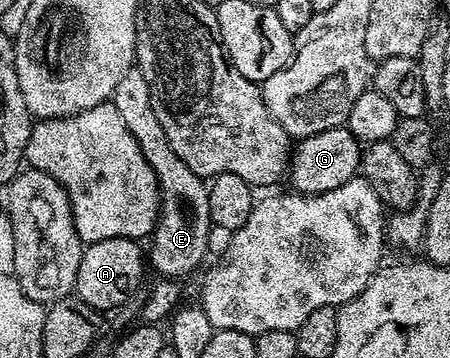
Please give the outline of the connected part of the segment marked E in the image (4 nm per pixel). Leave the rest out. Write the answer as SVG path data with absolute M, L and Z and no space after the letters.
M137 65L128 68L124 73L124 77L120 77L120 85L116 85L112 102L116 113L120 113L120 121L124 121L128 133L132 133L132 137L136 137L136 141L146 158L146 163L152 165L152 169L156 173L160 214L158 224L155 225L152 232L154 244L151 245L150 251L148 247L149 266L151 263L162 274L159 276L182 277L178 275L186 275L189 271L194 271L201 265L202 258L205 257L206 250L210 247L212 224L210 221L210 210L208 209L207 184L204 182L203 176L192 173L192 169L188 169L188 165L184 165L184 161L180 161L180 157L176 157L172 145L168 145L168 137L164 133L164 125L160 125L160 121L154 112L148 77L144 77L144 73Z

